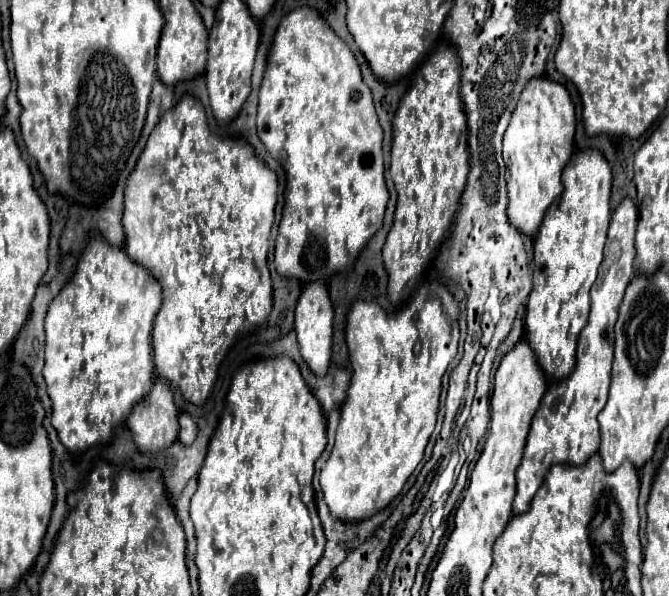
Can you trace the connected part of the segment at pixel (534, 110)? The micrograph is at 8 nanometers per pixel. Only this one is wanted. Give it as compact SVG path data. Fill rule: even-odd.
M546 77L532 79L512 113L504 133L504 163L508 209L506 215L514 227L534 237L542 225L550 203L562 195L562 171L574 153L574 103L564 85Z

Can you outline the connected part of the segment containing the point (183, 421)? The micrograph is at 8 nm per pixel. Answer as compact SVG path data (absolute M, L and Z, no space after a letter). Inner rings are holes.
M182 413L180 415L180 437L178 437L178 441L182 445L192 445L196 435L198 435L198 425L192 421L192 417L188 413Z

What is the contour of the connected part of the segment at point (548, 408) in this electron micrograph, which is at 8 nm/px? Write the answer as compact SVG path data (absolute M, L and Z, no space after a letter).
M624 199L612 213L608 239L604 247L604 259L596 283L590 289L590 317L580 333L576 349L576 367L570 377L550 383L542 403L532 419L532 427L526 439L524 457L516 471L516 497L514 513L530 509L532 497L542 487L546 471L554 463L586 463L600 447L598 413L604 409L610 387L610 371L614 359L614 325L618 319L618 307L624 297L624 289L634 275L634 233L636 233L638 209L632 199Z

